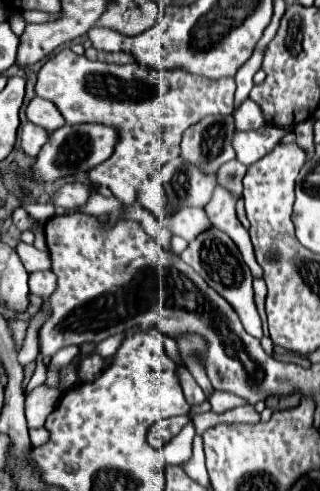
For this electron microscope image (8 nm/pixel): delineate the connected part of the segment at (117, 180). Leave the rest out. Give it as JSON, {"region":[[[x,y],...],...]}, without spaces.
{"region":[[[62,49],[56,55],[48,57],[42,69],[38,71],[38,81],[36,81],[36,95],[52,101],[66,119],[66,123],[70,125],[104,123],[118,129],[120,141],[112,157],[92,167],[88,171],[88,179],[92,185],[106,185],[114,193],[114,197],[126,207],[134,207],[138,203],[136,183],[148,179],[149,172],[162,173],[163,163],[180,155],[182,133],[192,123],[196,123],[204,115],[216,115],[216,113],[230,115],[234,111],[234,91],[236,91],[234,79],[210,81],[210,79],[200,79],[198,75],[188,75],[186,71],[160,73],[160,71],[152,71],[150,67],[140,67],[138,63],[112,65],[112,63],[88,61],[84,55],[76,55],[70,49]]]}

